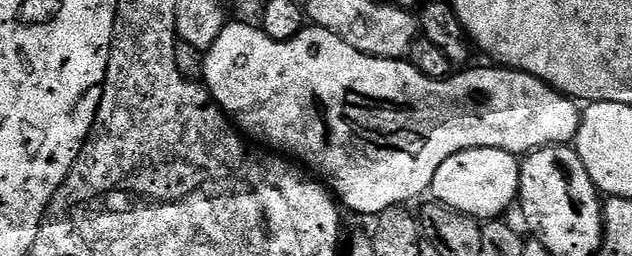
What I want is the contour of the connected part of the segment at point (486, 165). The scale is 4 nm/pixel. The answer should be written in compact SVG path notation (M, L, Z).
M498 148L463 150L450 156L450 160L446 160L446 164L434 172L431 197L443 206L454 208L477 220L499 219L507 207L517 201L520 164L521 159L517 155L502 152Z

